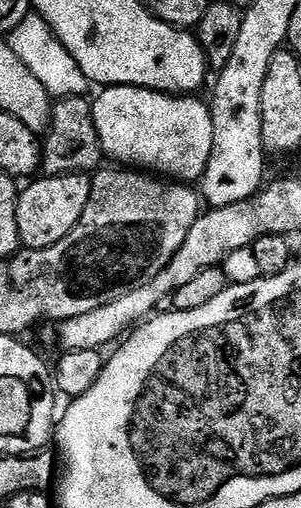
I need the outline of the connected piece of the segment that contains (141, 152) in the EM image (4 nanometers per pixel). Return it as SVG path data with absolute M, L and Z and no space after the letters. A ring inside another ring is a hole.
M106 86L100 91L98 98L92 99L93 115L95 116L95 128L99 132L101 149L106 155L114 158L114 163L124 164L129 168L148 168L154 175L164 176L169 180L176 180L181 184L196 183L205 174L205 165L211 156L211 144L213 143L213 129L211 128L211 112L208 105L200 102L197 96L178 96L175 94L166 94L160 90L145 90L142 86Z

